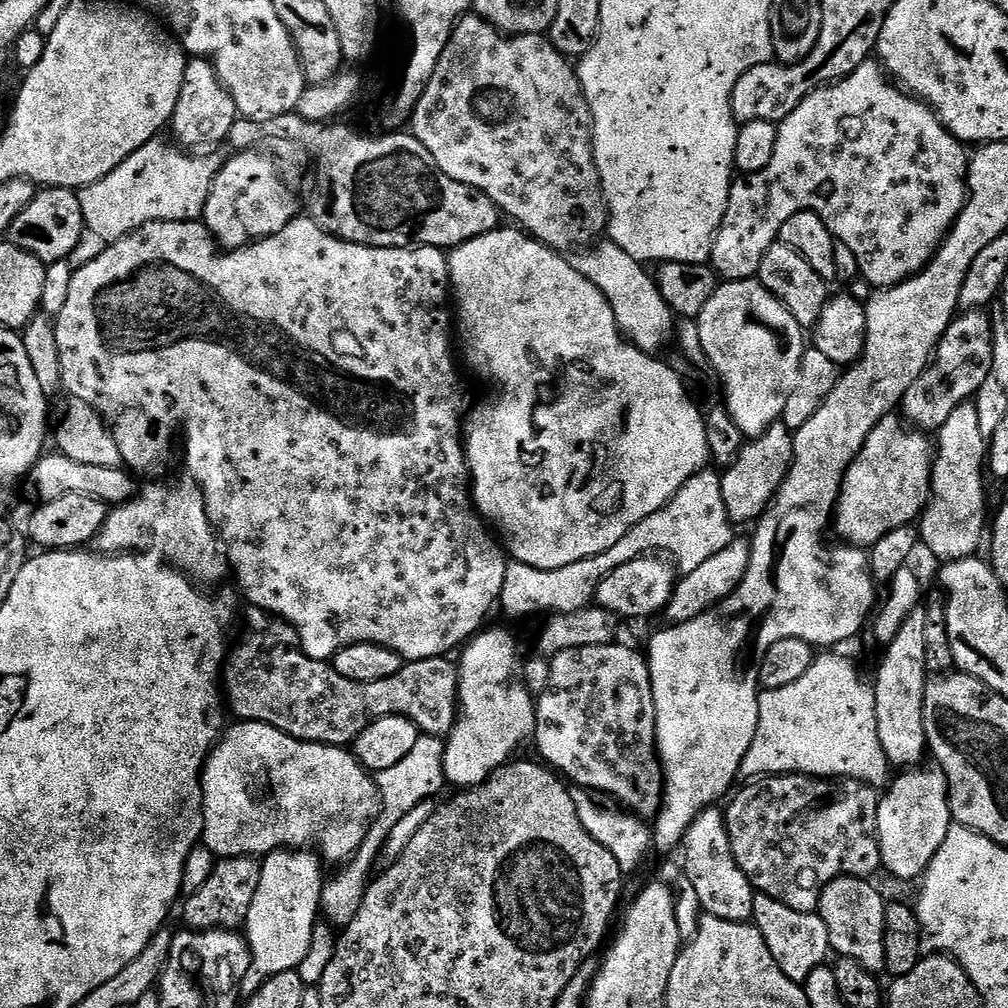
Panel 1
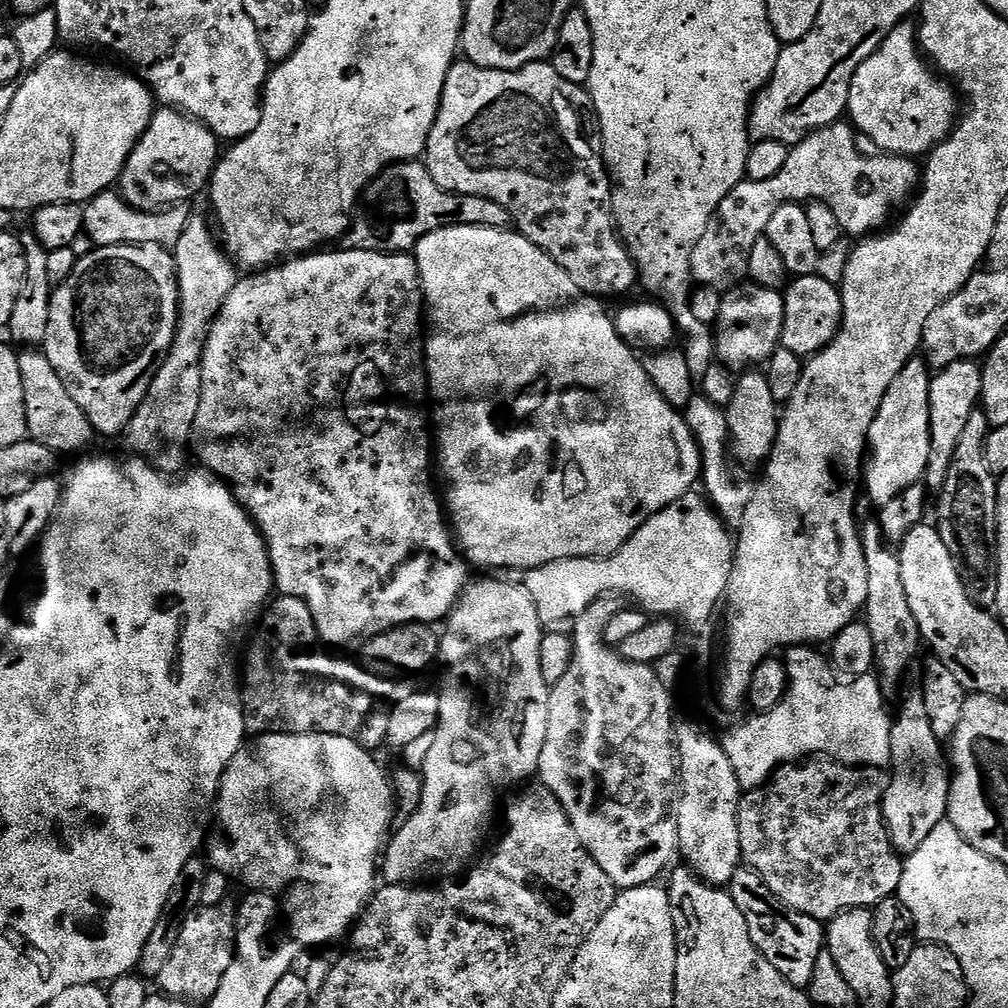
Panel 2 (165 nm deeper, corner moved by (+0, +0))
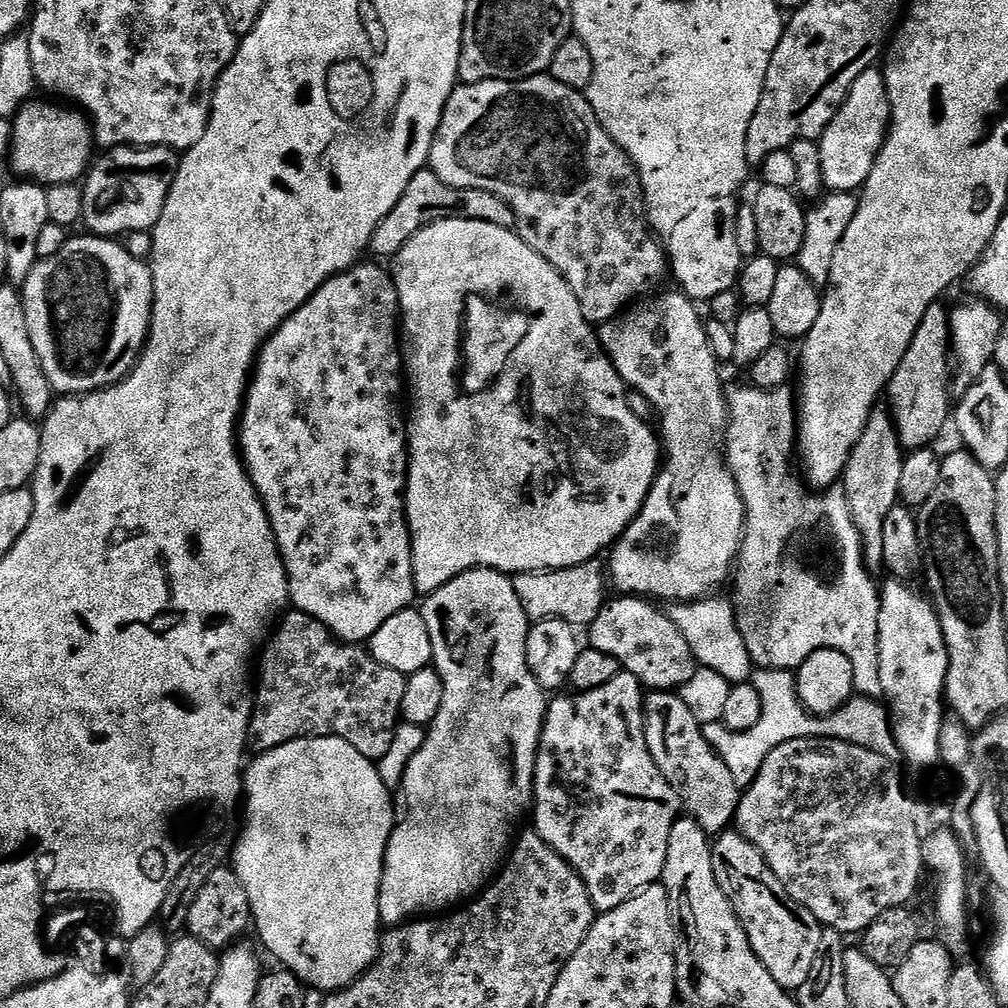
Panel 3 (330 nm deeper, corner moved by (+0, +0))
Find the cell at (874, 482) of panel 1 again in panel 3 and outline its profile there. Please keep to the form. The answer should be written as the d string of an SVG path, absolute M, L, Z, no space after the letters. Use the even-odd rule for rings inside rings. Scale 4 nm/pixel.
M940 302L934 303L930 310L926 310L926 314L922 314L922 322L918 322L914 342L910 342L910 350L906 350L886 389L887 399L892 399L890 415L896 425L900 447L905 450L935 445L940 431L950 424L948 388L950 392L950 381L954 376L954 368L950 363L952 331L948 321L949 309L944 309L942 305Z

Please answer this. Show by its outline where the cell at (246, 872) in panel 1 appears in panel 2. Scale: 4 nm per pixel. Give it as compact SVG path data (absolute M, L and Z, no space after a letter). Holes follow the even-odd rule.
M225 902L218 906L205 908L200 906L187 913L174 944L173 956L163 967L158 979L159 991L175 1000L207 1002L222 986L222 978L226 970L230 970L230 962L236 953L236 914L235 903Z

